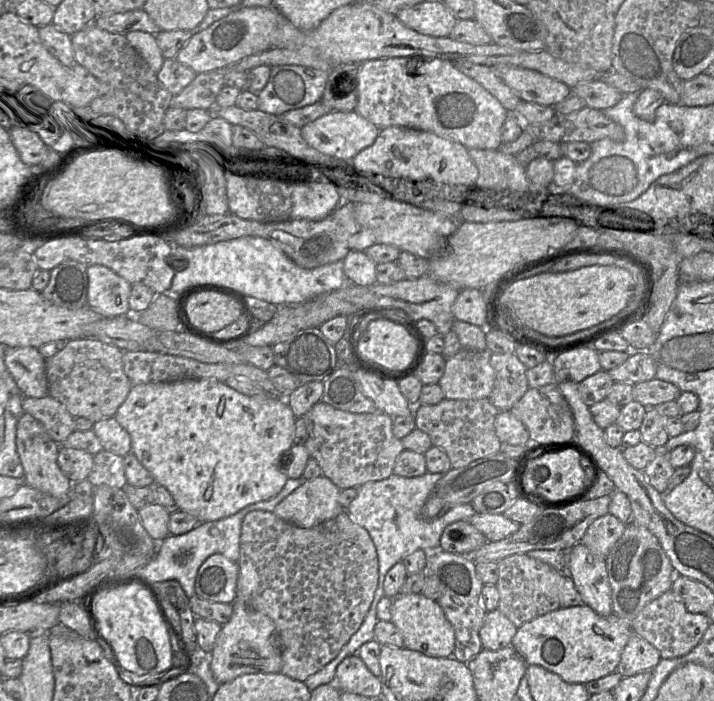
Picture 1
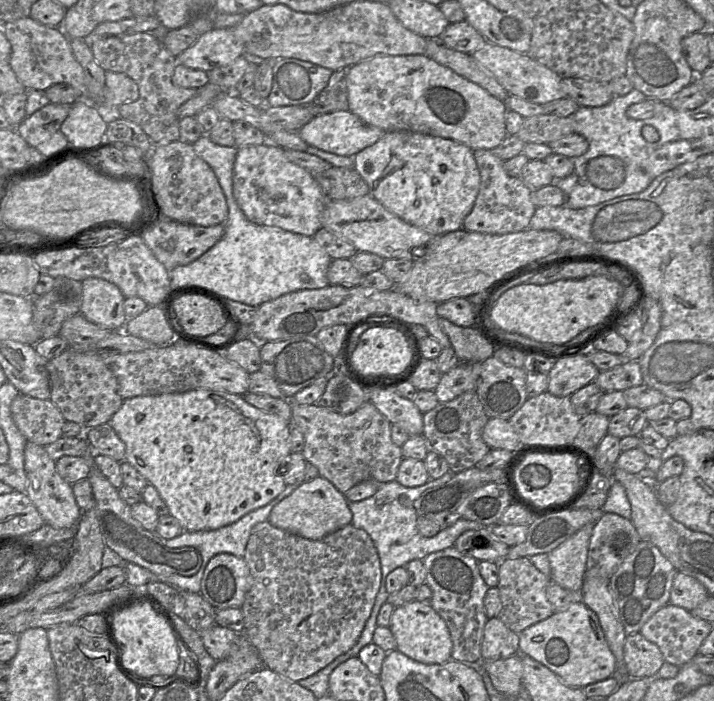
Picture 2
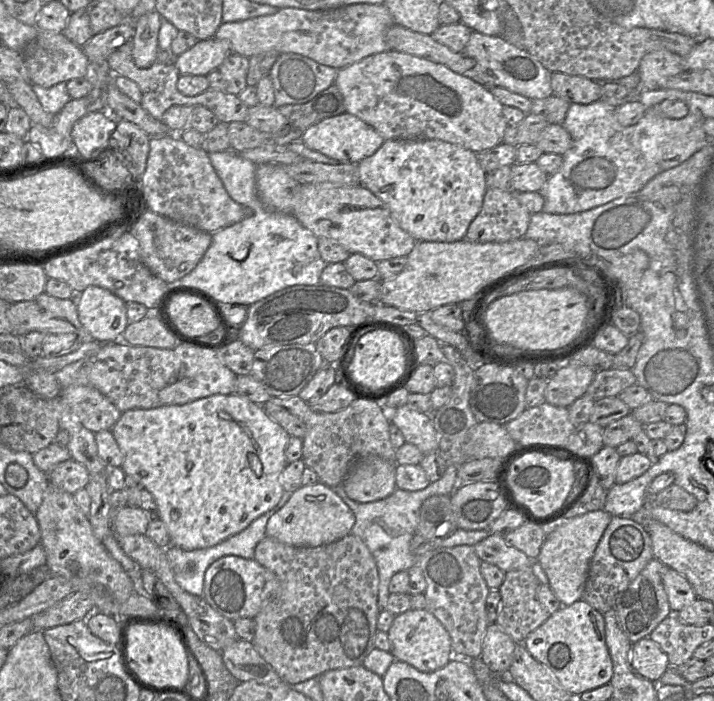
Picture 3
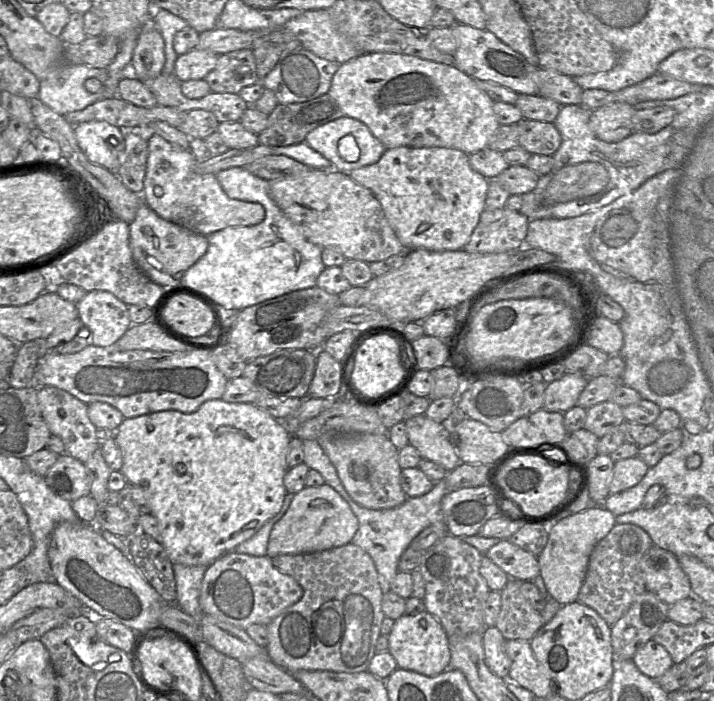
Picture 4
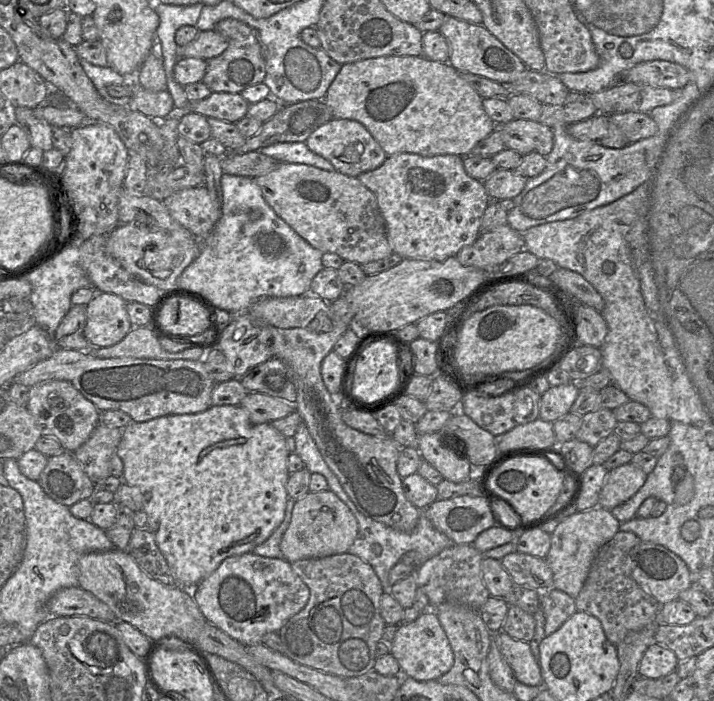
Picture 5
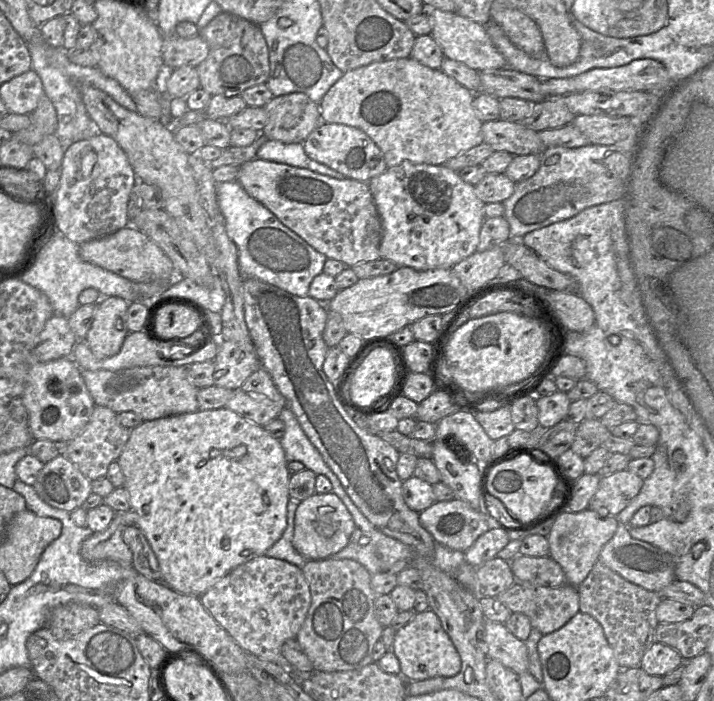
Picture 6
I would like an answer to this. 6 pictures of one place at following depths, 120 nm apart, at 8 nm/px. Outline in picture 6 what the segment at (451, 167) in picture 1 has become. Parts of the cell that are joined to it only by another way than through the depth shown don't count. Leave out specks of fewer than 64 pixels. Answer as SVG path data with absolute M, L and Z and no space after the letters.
M403 161L370 179L368 185L382 223L380 258L390 260L398 267L428 270L452 268L476 251L485 219L485 203L476 195L474 186L464 182L458 172L444 165Z

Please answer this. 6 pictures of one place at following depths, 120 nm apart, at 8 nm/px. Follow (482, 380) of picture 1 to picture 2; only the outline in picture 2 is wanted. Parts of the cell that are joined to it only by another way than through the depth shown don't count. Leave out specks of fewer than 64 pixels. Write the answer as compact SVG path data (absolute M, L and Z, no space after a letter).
M460 363L442 374L434 390L439 402L453 400L462 393L476 390L478 380L478 364Z

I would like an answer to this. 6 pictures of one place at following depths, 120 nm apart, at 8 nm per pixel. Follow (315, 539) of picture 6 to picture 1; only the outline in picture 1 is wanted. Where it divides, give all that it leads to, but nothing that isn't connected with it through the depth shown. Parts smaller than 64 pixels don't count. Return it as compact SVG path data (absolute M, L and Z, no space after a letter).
M320 475L286 496L274 509L280 519L301 528L312 528L346 511L339 502L340 489Z

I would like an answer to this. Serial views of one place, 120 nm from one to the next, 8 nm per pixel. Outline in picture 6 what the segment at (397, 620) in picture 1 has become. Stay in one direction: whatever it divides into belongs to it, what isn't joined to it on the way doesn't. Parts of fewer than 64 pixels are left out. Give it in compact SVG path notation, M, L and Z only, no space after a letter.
M431 609L415 613L405 626L396 631L391 650L400 662L401 675L407 681L452 677L461 670L460 655L443 629L439 617Z

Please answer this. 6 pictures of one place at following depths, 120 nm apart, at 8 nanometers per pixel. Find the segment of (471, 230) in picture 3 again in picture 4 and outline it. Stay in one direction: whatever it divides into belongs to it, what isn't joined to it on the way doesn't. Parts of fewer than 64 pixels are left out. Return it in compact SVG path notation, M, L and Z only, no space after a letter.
M506 206L486 210L464 246L467 252L516 252L525 245L529 219Z

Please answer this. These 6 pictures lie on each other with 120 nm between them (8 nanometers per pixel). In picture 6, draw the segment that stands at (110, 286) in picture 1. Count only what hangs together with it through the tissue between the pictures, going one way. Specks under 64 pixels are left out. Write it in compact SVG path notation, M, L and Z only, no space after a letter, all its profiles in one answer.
M115 296L102 297L85 342L99 360L116 355L128 334L127 309L129 302Z

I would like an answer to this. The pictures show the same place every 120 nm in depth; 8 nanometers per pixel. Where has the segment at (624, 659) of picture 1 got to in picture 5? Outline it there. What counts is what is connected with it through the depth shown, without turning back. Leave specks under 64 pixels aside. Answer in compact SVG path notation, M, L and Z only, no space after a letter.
M654 642L644 652L639 664L639 675L647 678L660 678L678 666L678 658L673 651Z

